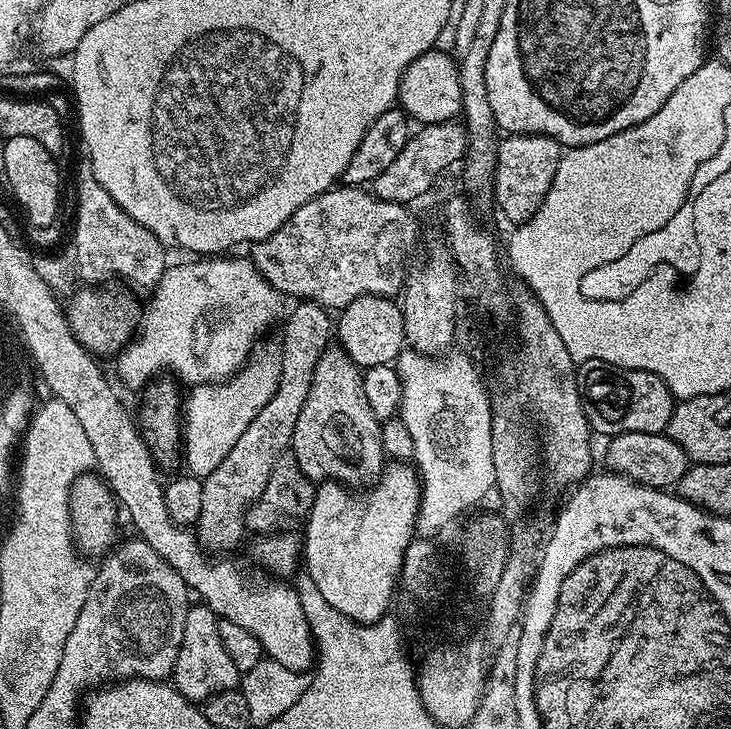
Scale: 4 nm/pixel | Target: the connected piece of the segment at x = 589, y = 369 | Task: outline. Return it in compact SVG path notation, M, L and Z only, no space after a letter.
M581 360L576 369L578 394L582 402L582 410L588 419L588 426L593 433L611 438L627 432L664 432L670 422L670 414L674 407L672 391L658 378L658 374L643 372L641 368L619 368L601 360Z

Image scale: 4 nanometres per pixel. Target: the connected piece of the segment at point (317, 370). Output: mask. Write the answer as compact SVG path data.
M329 346L314 368L310 394L306 394L306 406L302 406L302 414L298 414L290 451L298 458L298 466L302 466L306 478L360 490L360 487L375 484L384 472L386 457L381 423L374 410L370 410L363 371L348 357L344 348Z

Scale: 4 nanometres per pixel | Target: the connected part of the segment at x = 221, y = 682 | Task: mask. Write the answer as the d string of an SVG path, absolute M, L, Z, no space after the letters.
M203 602L193 603L186 614L182 644L170 680L187 700L203 702L216 694L239 689L242 673L234 666L230 654L226 654L226 646L222 646L222 640L218 638L219 621L220 617Z

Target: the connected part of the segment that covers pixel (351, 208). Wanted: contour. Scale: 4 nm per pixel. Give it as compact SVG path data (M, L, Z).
M337 186L318 194L306 206L298 206L281 228L270 238L250 248L252 265L285 297L300 296L301 301L320 304L329 310L343 310L350 302L363 296L401 295L406 283L404 258L416 240L416 220L402 204L386 202L367 187Z

